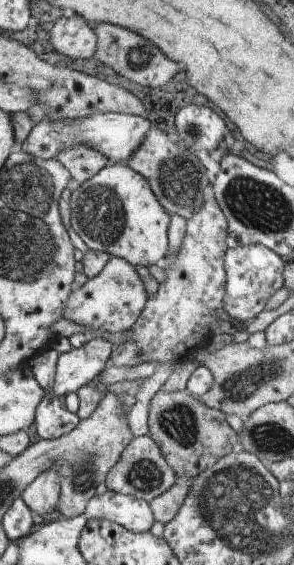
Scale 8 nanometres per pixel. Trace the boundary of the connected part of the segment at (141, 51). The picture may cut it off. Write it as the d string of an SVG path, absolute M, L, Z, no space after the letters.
M105 23L95 25L95 33L99 35L99 45L94 59L101 61L115 73L119 73L143 87L165 87L165 83L169 83L175 77L177 63L169 61L153 43L149 43L141 35L137 35L129 29L105 25Z

